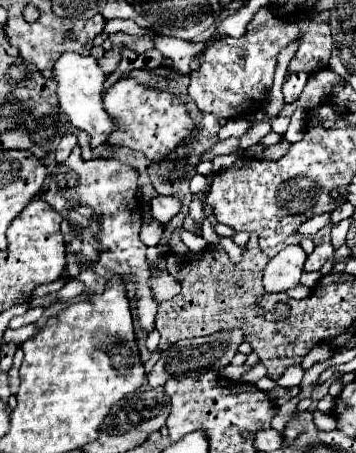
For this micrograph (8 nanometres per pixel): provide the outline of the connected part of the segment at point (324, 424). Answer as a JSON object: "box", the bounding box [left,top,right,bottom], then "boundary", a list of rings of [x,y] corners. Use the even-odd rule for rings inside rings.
{"box":[313,411,337,431],"boundary":[[[313,411],[313,417],[315,417],[315,425],[321,431],[333,431],[333,429],[337,429],[337,421],[335,421],[333,415],[325,415],[321,411]]]}

